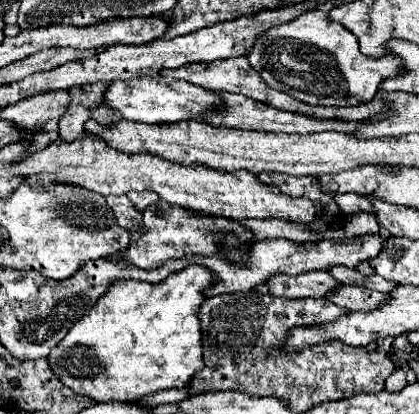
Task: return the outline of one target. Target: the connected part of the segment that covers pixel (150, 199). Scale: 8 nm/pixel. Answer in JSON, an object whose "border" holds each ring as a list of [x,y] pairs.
{"border":[[[130,191],[127,196],[131,199],[135,208],[141,212],[144,211],[145,207],[151,205],[151,203],[156,203],[159,199],[157,195],[153,195],[153,191]]]}

